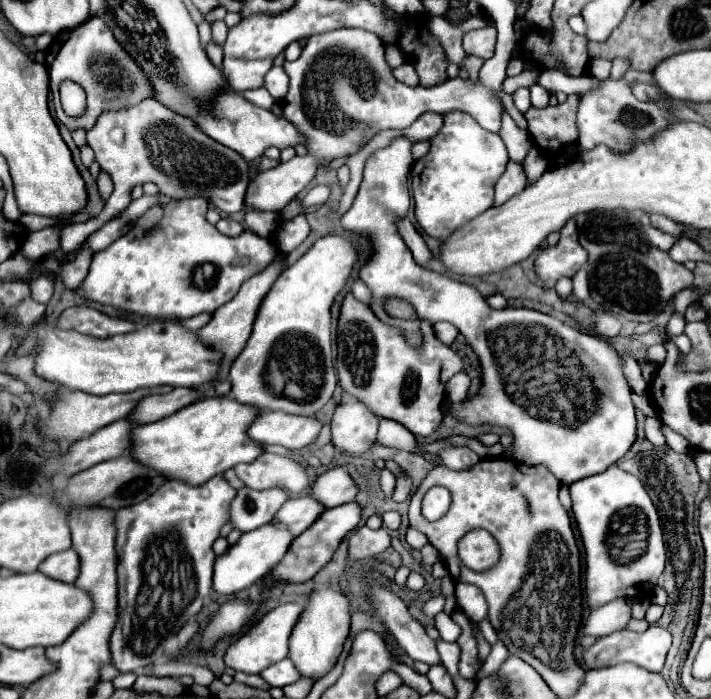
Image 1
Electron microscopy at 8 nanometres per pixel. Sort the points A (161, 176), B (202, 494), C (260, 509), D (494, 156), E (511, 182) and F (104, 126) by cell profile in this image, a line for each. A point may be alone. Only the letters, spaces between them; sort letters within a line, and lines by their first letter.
A F
B
C
D
E

